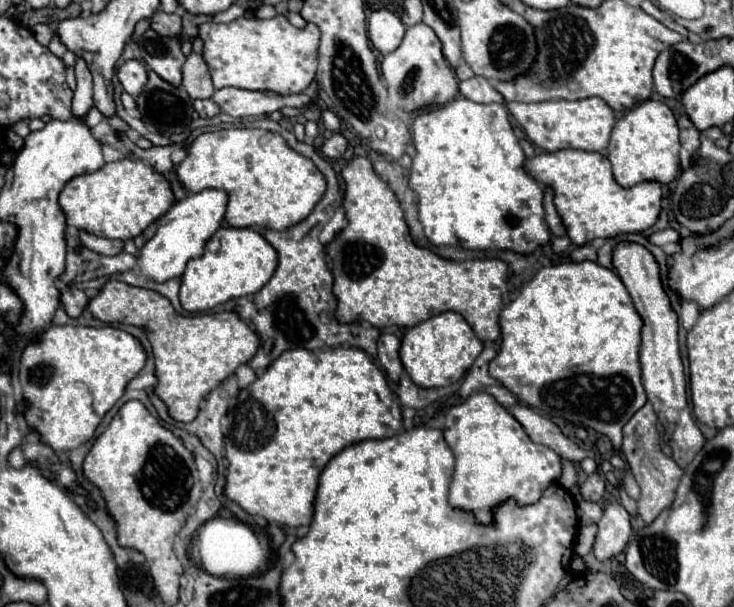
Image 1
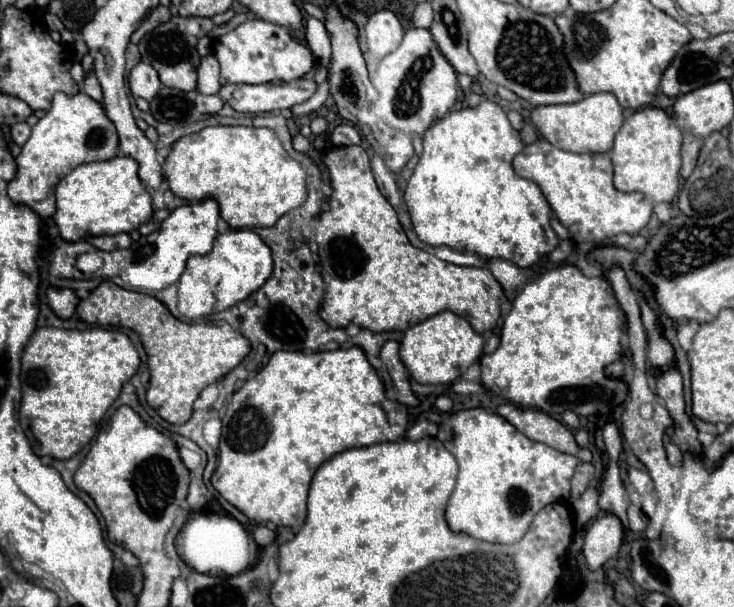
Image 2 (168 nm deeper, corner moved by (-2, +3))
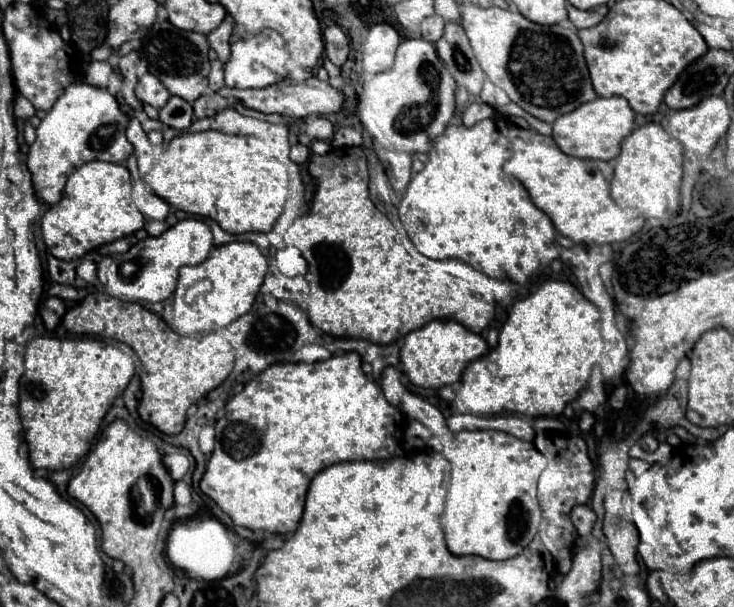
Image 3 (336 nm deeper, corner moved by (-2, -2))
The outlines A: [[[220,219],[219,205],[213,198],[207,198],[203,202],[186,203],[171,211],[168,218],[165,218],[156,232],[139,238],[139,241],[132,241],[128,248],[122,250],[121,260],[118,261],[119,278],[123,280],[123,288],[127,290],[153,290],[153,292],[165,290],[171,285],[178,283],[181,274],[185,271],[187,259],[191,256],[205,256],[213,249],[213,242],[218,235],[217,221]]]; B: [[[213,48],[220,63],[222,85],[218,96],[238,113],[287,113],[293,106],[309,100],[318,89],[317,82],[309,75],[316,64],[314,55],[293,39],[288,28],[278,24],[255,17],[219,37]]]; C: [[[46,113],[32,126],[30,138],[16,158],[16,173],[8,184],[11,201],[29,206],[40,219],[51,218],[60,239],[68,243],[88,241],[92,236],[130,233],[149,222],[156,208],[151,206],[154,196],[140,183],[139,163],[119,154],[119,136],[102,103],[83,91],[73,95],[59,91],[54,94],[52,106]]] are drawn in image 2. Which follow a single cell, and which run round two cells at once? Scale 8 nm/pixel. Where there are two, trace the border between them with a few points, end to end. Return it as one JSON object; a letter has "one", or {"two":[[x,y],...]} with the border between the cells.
{"A":"one","B":{"two":[[309,75],[290,81],[280,79],[257,84],[227,83],[222,85]]},"C":{"two":[[118,154],[109,159],[80,163],[69,171],[54,189],[55,209],[51,217]]}}

